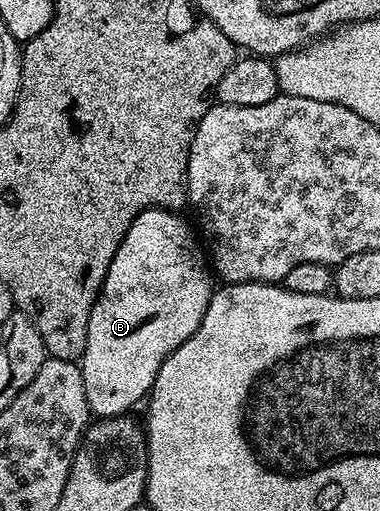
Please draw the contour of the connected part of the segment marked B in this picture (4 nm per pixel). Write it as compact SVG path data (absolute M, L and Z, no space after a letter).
M146 209L140 215L136 215L132 227L128 227L128 231L124 235L124 239L108 267L108 275L104 279L102 289L94 299L92 315L88 319L88 343L84 347L84 355L80 358L80 364L82 366L82 374L84 375L84 395L88 399L91 414L95 418L120 417L129 414L131 412L130 408L138 400L141 402L149 394L151 387L154 386L156 375L164 363L164 359L172 351L176 351L176 347L180 347L180 343L184 343L194 334L196 327L200 327L200 319L204 319L204 311L208 311L208 303L210 302L212 292L212 284L210 285L212 273L208 268L208 257L192 225L192 230L190 230L189 223L184 218L178 216L182 215L169 209Z

